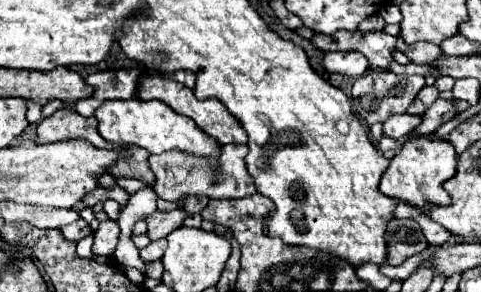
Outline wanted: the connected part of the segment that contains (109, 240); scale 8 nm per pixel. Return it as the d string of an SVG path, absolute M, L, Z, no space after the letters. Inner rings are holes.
M102 221L98 229L94 231L94 243L92 243L92 253L94 255L106 255L110 257L116 249L120 235L120 227L116 221Z

